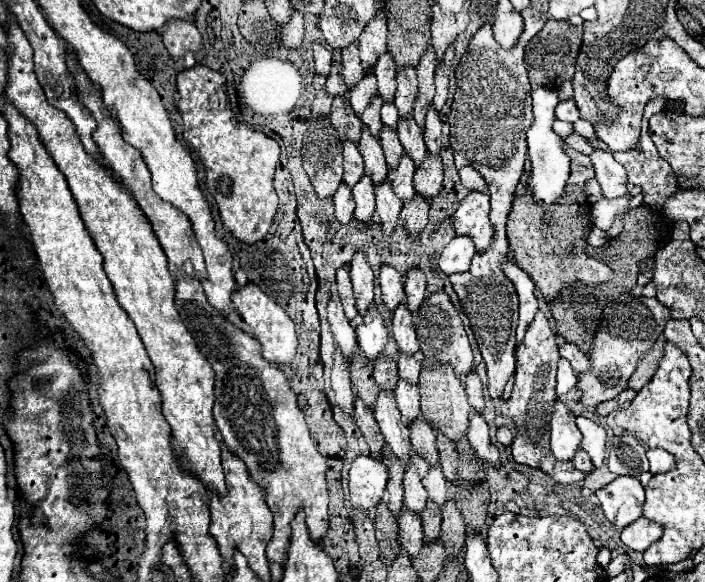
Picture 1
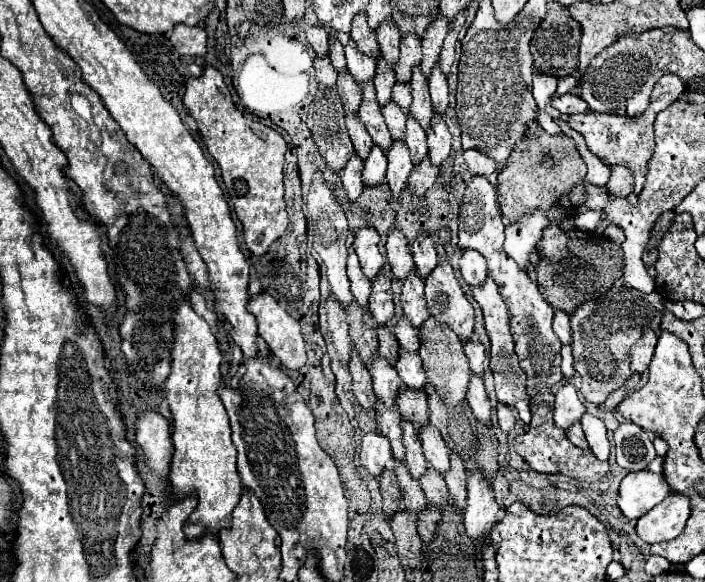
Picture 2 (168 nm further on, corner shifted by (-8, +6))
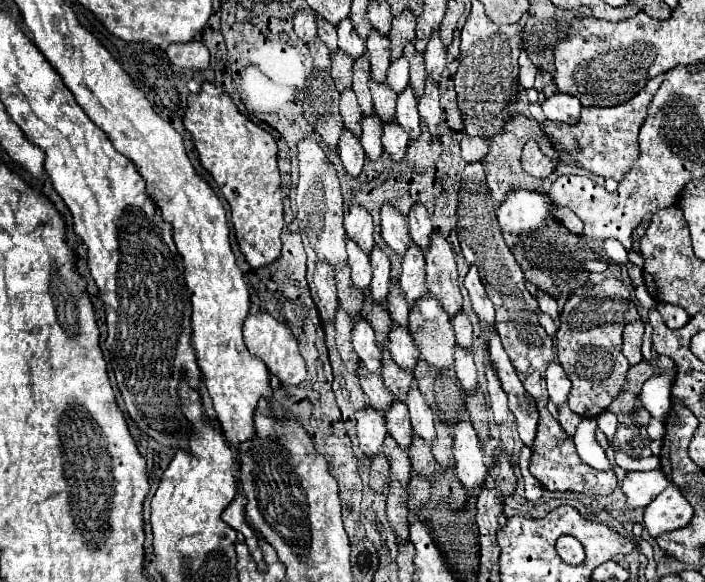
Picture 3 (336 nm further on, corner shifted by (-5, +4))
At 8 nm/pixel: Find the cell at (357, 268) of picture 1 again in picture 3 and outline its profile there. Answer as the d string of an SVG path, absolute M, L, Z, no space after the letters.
M351 206L345 214L345 230L347 230L347 236L365 254L371 254L375 240L373 240L373 220L367 210L363 210L359 206Z

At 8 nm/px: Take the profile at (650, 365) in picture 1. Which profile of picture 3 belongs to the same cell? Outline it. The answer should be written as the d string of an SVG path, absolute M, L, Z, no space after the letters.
M643 322L627 324L623 330L623 354L631 366L643 360L641 356L641 338L643 338Z

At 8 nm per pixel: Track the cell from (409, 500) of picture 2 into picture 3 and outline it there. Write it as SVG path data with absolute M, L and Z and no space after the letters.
M387 434L385 444L381 448L381 452L387 456L389 464L391 464L391 474L397 482L401 482L403 488L409 486L409 478L411 478L411 460L405 452L401 452L401 448L397 448L397 442Z

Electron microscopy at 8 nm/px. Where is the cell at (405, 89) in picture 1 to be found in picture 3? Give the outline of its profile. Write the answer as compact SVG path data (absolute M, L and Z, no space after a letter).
M411 12L393 18L389 40L391 40L391 58L393 60L401 58L405 44L415 40L415 18L411 16Z

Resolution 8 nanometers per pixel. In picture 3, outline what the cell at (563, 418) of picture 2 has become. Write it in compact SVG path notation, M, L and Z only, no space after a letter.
M557 362L549 364L547 368L547 392L557 408L561 408L567 402L567 396L571 392L571 382L567 380L563 368Z

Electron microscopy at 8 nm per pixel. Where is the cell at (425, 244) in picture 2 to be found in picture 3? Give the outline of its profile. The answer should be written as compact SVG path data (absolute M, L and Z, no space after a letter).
M415 204L409 212L409 234L411 234L411 242L417 244L421 248L421 252L425 254L429 250L429 242L431 242L431 234L433 234L433 226L431 220L427 216L425 206Z

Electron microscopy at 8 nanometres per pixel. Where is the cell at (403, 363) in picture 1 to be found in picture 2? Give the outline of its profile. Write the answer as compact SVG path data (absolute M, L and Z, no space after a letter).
M404 316L394 324L394 334L396 334L402 350L406 350L410 354L416 354L418 352L418 346L420 346L418 330Z

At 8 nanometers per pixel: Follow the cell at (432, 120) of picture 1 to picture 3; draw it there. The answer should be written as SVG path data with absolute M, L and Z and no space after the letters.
M435 32L427 44L427 50L425 50L425 70L427 70L427 76L439 84L441 82L441 76L443 76L443 68L445 68L445 46L441 44L439 40L439 32Z

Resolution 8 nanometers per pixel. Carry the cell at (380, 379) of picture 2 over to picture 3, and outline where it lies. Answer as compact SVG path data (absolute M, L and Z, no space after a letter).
M359 318L355 324L353 324L353 348L361 360L361 364L377 374L381 370L381 350L375 342L375 334L373 334L373 328L367 320Z

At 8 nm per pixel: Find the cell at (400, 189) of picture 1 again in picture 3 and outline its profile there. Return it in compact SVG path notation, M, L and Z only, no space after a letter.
M411 88L399 94L397 98L397 122L401 128L409 134L411 140L417 140L421 136L421 126L419 126L419 110L417 110L417 98Z

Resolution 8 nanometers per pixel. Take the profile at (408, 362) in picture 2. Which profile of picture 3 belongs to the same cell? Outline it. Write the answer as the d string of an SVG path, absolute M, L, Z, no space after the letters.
M395 324L391 326L387 350L391 352L391 358L395 360L395 364L401 370L405 370L405 372L415 370L417 360L419 360L419 352L417 352L417 346L413 344L413 338L409 336L409 332L405 328L395 328Z

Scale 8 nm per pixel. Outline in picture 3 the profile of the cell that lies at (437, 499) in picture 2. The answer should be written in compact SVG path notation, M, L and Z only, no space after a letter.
M413 434L413 444L409 446L409 458L411 458L411 464L413 464L413 472L417 472L419 476L425 476L427 480L435 478L437 462L431 454L431 448L429 448L429 444L425 444L415 434Z

